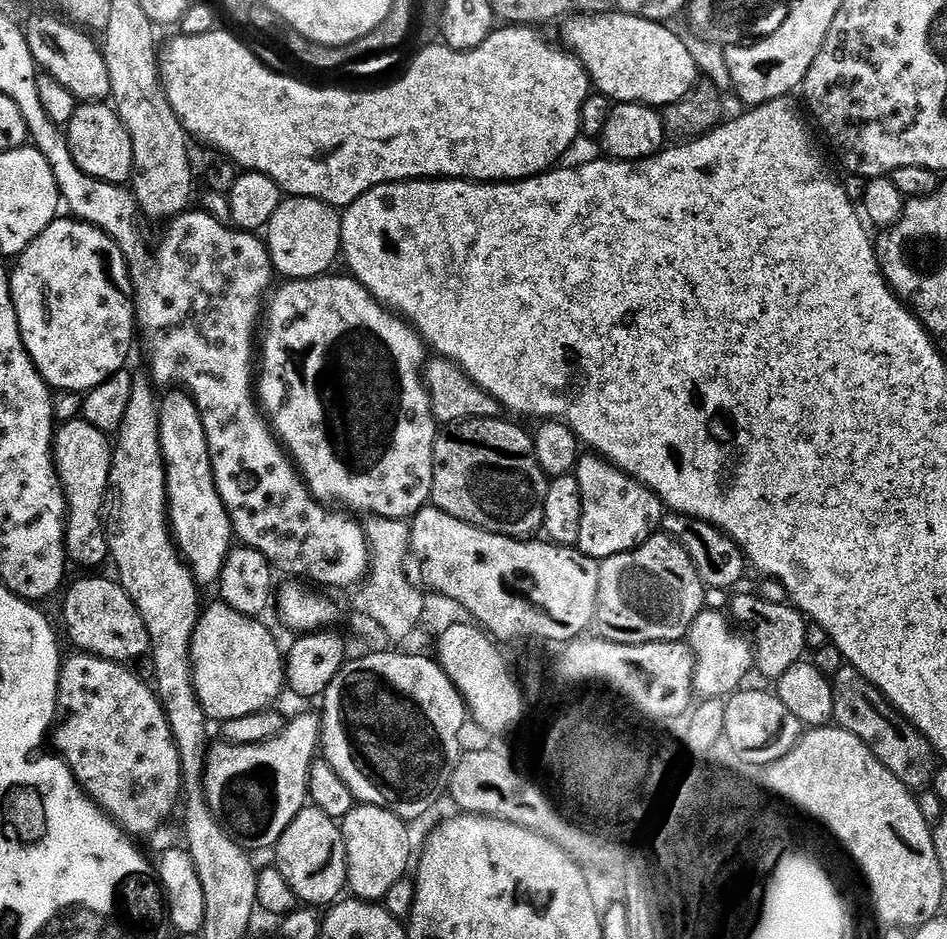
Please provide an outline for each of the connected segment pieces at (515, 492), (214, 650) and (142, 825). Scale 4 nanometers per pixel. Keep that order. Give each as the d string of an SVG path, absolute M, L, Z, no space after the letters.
M450 426L445 427L436 437L431 503L470 526L499 536L509 536L514 532L514 540L520 532L528 535L528 530L538 526L538 520L544 520L549 483L550 477L539 464L535 448L528 448L528 452L500 452L500 448L488 448L488 444L476 444L476 440L464 440L464 436L456 436Z
M219 602L220 604L212 604L203 609L199 613L196 621L196 627L192 629L191 642L191 661L192 661L192 680L196 689L196 696L200 700L201 706L204 708L204 714L209 721L218 720L217 722L225 722L230 719L246 718L247 715L254 715L273 707L275 700L279 698L280 691L286 688L286 656L282 651L280 653L280 644L272 637L272 632L264 624L259 624L259 619L244 615L243 612L236 611L231 604L227 602Z
M76 654L63 661L60 674L60 687L66 693L66 704L68 700L68 717L59 721L58 727L54 732L55 751L67 760L69 766L77 777L82 781L84 790L90 793L97 804L124 829L125 832L133 837L148 836L151 832L156 832L168 820L168 815L176 808L176 803L180 800L180 787L186 784L186 779L180 769L179 751L172 736L171 726L168 724L167 714L164 712L163 702L157 695L157 689L151 683L144 681L136 672L131 672L132 668L127 663L116 663L104 657L93 654Z

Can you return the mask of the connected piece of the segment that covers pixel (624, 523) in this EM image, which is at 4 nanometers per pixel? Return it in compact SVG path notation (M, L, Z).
M599 454L579 457L574 475L581 492L581 534L578 548L590 559L605 562L611 556L625 557L647 543L658 532L666 509L663 500L641 480L627 476L610 460Z

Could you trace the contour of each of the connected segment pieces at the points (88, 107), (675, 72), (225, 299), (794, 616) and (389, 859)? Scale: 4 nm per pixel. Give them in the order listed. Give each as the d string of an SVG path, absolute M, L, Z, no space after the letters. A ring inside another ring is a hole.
M104 102L83 103L74 115L66 133L74 162L87 175L112 184L127 183L133 176L133 143L131 136L116 113L115 107Z
M617 10L600 15L574 16L563 25L563 47L579 60L588 72L588 79L604 96L616 104L647 104L657 110L664 110L667 104L676 106L693 95L698 69L691 57L686 40L671 32L667 23L648 21Z
M189 210L183 216L175 217L167 225L168 248L164 248L164 256L132 256L132 287L134 289L134 303L136 305L136 318L138 328L146 337L148 352L152 355L152 376L160 384L183 385L191 393L200 408L201 418L204 420L206 434L208 435L209 450L211 452L212 472L216 479L216 488L222 502L228 509L232 520L232 531L235 539L245 548L252 548L267 558L273 569L285 572L288 578L299 578L301 581L313 580L316 584L325 584L328 588L350 588L364 584L370 571L370 549L365 529L360 529L352 519L343 511L331 512L327 503L316 499L316 496L304 483L300 469L296 467L291 455L280 443L269 417L262 411L258 403L258 392L254 387L254 368L252 363L258 360L258 344L252 339L257 339L256 323L261 323L262 313L266 308L266 297L273 291L272 254L268 251L267 243L257 233L237 230L235 227L223 224L215 220L216 216L211 211ZM192 250L204 250L204 256L198 260ZM192 266L196 270L194 276L222 276L216 282L212 280L210 286L224 286L222 290L212 290L218 296L220 304L214 302L216 312L210 316L196 314L194 316L194 328L192 330L172 330L168 338L168 328L154 330L150 334L150 316L154 314L154 306L160 304L166 292L178 292L180 288L174 286L176 282L182 282L186 274L178 274L180 268Z
M742 594L732 602L731 617L742 622L748 622L752 616L757 616L754 624L754 643L756 668L762 675L777 680L792 666L805 659L808 646L808 618L795 605L784 603L776 604L766 601L763 597Z
M358 804L341 821L342 834L350 854L365 852L365 860L348 861L349 891L361 900L380 902L405 876L408 867L413 867L412 840L408 837L409 823L397 817L389 809L370 804Z

